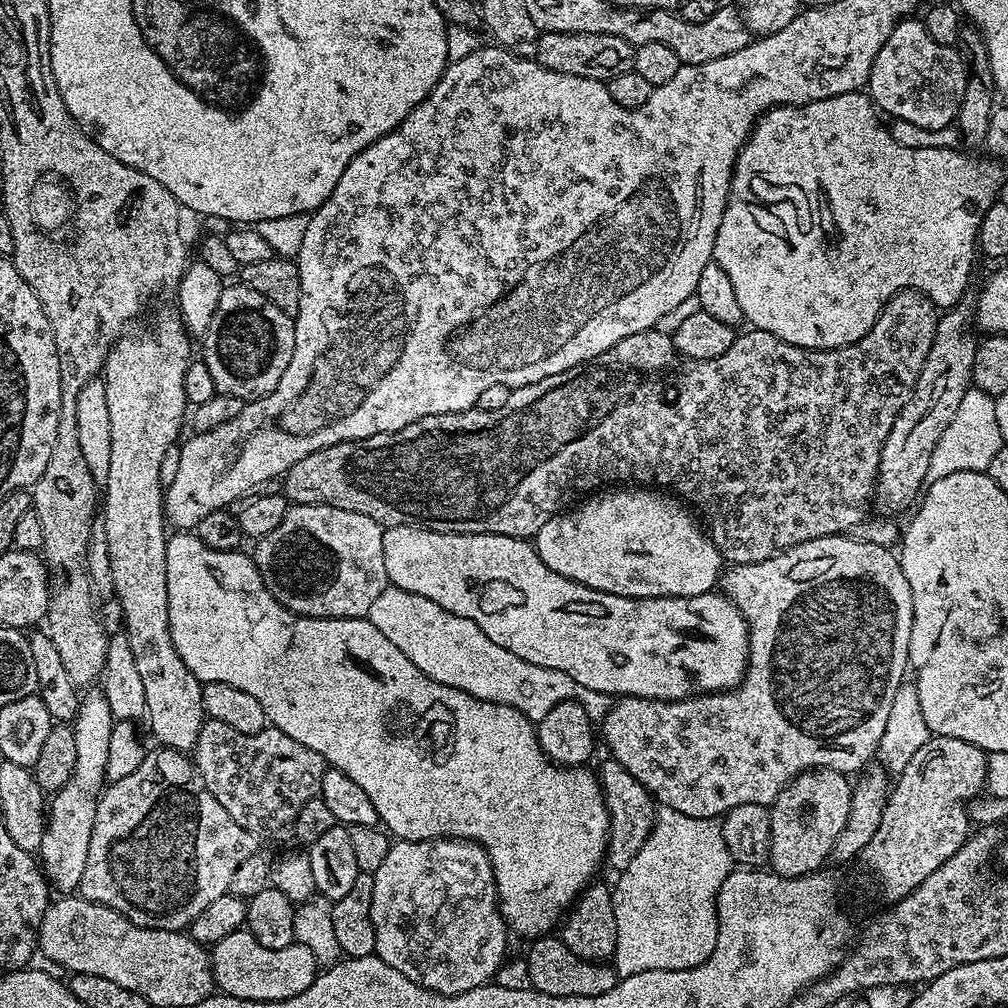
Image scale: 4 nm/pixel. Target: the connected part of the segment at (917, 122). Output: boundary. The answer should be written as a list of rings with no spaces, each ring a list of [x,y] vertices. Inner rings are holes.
[[[909,18],[894,26],[890,38],[878,50],[866,92],[885,117],[893,116],[924,132],[940,132],[957,123],[967,81],[963,55],[953,45],[934,42],[919,19]]]

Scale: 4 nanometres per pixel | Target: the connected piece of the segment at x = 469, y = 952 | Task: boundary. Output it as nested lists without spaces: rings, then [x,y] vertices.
[[[445,838],[443,840],[396,840],[389,843],[386,859],[378,870],[372,873],[374,878],[374,902],[370,902],[370,918],[374,922],[374,942],[376,943],[375,955],[386,966],[394,966],[394,970],[402,970],[410,982],[418,982],[431,992],[457,996],[466,994],[466,990],[474,990],[478,986],[489,983],[495,977],[500,965],[506,960],[504,951],[508,948],[510,933],[507,924],[504,923],[504,916],[500,912],[500,899],[496,893],[496,879],[492,869],[492,860],[486,854],[482,845],[475,844],[473,840],[457,840]]]

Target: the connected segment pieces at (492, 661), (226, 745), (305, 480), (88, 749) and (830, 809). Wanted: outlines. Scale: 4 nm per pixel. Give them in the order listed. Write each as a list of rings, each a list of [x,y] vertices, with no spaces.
[[[391,586],[384,588],[382,594],[374,598],[374,606],[370,606],[366,618],[378,626],[378,630],[382,630],[382,634],[386,634],[386,638],[390,638],[390,642],[422,670],[422,674],[434,678],[434,682],[442,682],[442,686],[462,690],[486,702],[514,706],[514,710],[521,712],[527,720],[539,722],[554,710],[554,706],[572,701],[584,707],[594,722],[603,721],[608,713],[610,698],[605,692],[586,690],[562,670],[534,666],[534,662],[526,662],[526,658],[502,650],[502,646],[490,642],[474,622],[458,618],[450,614],[450,610],[442,610],[438,602],[422,594],[410,594]]]
[[[205,719],[202,730],[198,734],[198,742],[194,749],[194,763],[210,794],[218,798],[222,810],[242,826],[242,830],[251,832],[257,838],[276,836],[293,827],[298,818],[298,810],[306,806],[306,802],[317,799],[322,786],[322,778],[326,771],[326,761],[318,750],[310,750],[310,746],[302,746],[302,742],[294,742],[290,734],[282,734],[282,730],[266,727],[258,734],[238,734],[226,722]]]
[[[903,288],[897,296],[889,298],[888,305],[880,311],[874,326],[870,326],[862,339],[841,348],[794,346],[760,328],[752,328],[748,332],[741,331],[730,350],[726,350],[726,354],[718,354],[718,358],[685,360],[676,351],[672,337],[667,332],[649,330],[630,334],[630,338],[622,338],[622,342],[610,346],[610,350],[598,354],[586,364],[580,364],[571,372],[550,374],[550,378],[542,378],[537,384],[523,384],[520,388],[513,388],[502,410],[487,412],[475,407],[465,412],[430,414],[418,422],[410,422],[410,426],[402,430],[374,434],[361,440],[338,442],[334,446],[314,450],[306,454],[306,458],[294,462],[294,466],[290,466],[290,470],[284,473],[282,492],[292,504],[325,504],[338,506],[338,510],[354,510],[354,514],[366,514],[366,518],[374,518],[374,522],[383,524],[385,528],[415,524],[431,532],[502,534],[523,540],[535,538],[538,530],[542,530],[550,518],[561,515],[577,498],[595,493],[605,486],[635,482],[640,486],[667,490],[691,505],[714,546],[728,564],[762,562],[777,552],[785,552],[788,548],[810,542],[814,538],[851,533],[851,528],[858,527],[867,518],[868,508],[870,512],[874,504],[882,446],[894,426],[894,418],[898,418],[902,406],[912,400],[918,374],[922,374],[926,354],[930,354],[930,346],[934,342],[937,319],[938,309],[925,292],[919,292],[916,288]]]
[[[95,691],[83,695],[76,718],[72,722],[75,730],[74,742],[77,743],[75,773],[71,775],[70,782],[60,788],[51,799],[42,846],[38,853],[45,879],[55,889],[60,889],[60,892],[75,891],[80,885],[82,873],[86,870],[90,837],[93,834],[96,802],[107,777],[108,746],[114,721],[104,694]]]
[[[814,768],[800,773],[778,794],[770,806],[771,871],[777,876],[810,876],[829,863],[838,834],[846,826],[852,801],[852,784],[845,773]]]

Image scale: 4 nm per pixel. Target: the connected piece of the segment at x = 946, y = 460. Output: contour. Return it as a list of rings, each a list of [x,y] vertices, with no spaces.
[[[973,386],[969,388],[966,398],[962,398],[950,426],[942,430],[942,438],[938,438],[938,446],[934,446],[934,454],[930,454],[926,481],[946,478],[946,474],[959,472],[987,472],[994,454],[998,454],[1000,447],[1002,441],[998,430],[995,399]]]

